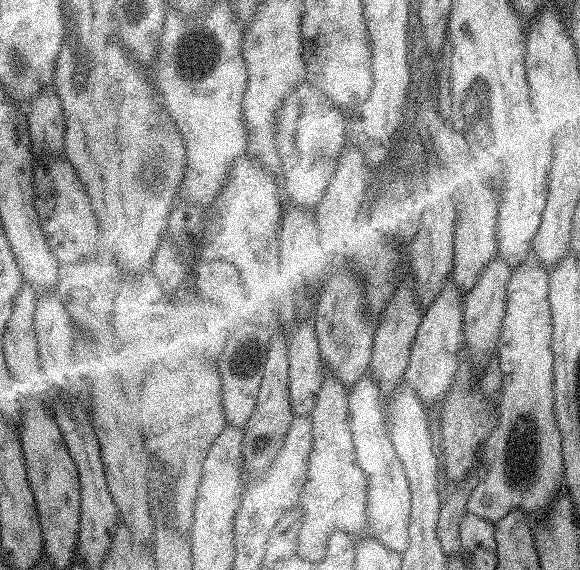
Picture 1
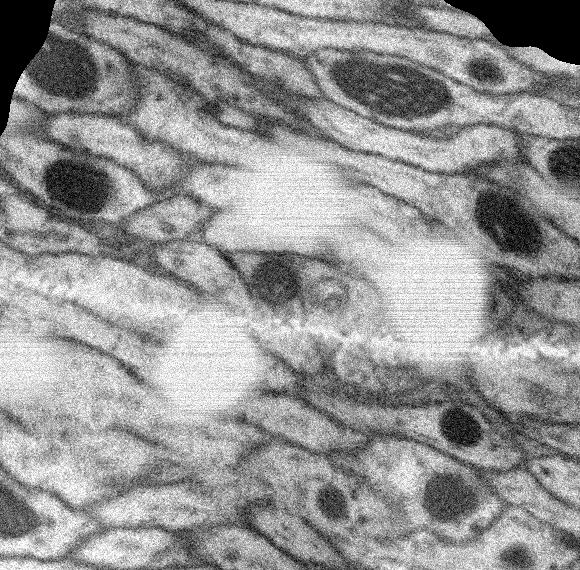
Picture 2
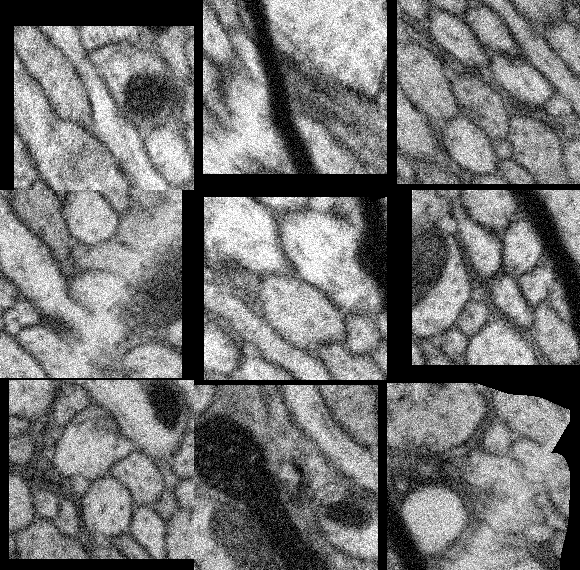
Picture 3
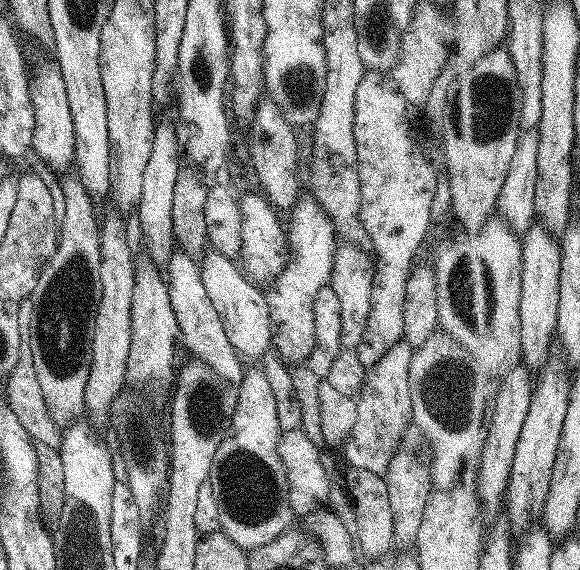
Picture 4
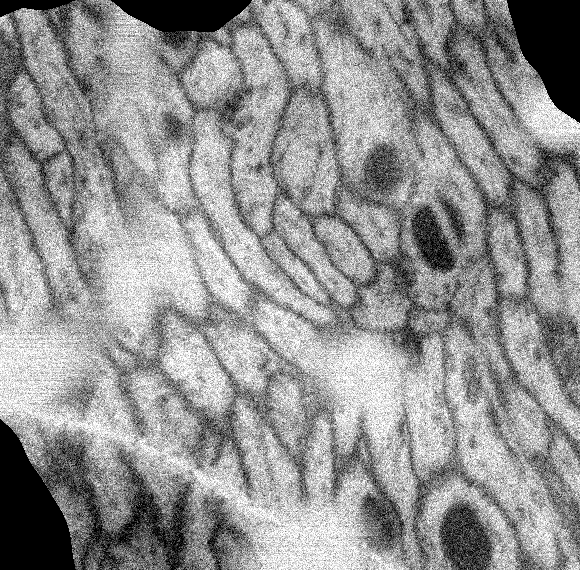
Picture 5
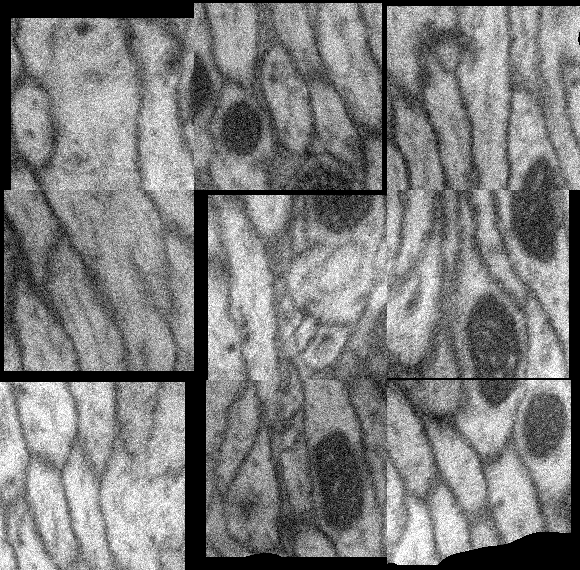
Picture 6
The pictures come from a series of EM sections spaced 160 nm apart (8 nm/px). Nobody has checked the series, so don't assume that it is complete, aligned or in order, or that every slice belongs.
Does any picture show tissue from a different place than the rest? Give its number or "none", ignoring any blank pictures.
3

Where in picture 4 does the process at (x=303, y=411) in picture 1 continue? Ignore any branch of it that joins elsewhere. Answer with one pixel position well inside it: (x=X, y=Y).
(x=325, y=321)

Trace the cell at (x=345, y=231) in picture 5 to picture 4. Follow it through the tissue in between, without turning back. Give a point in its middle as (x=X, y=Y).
(x=397, y=191)

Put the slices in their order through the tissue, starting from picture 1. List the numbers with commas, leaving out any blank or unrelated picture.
1, 5, 4, 2, 6

